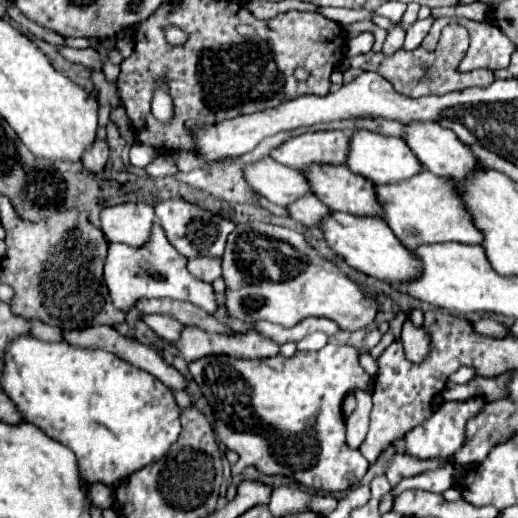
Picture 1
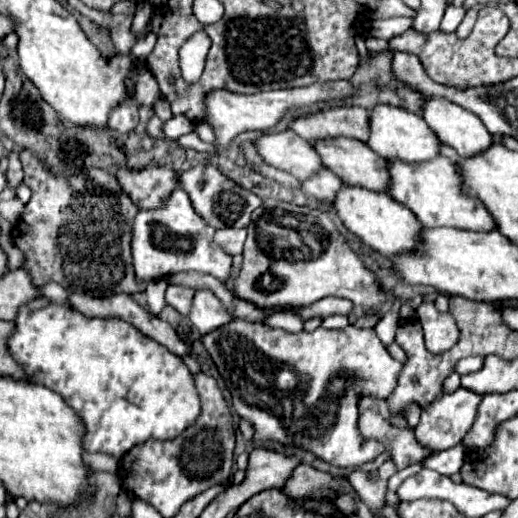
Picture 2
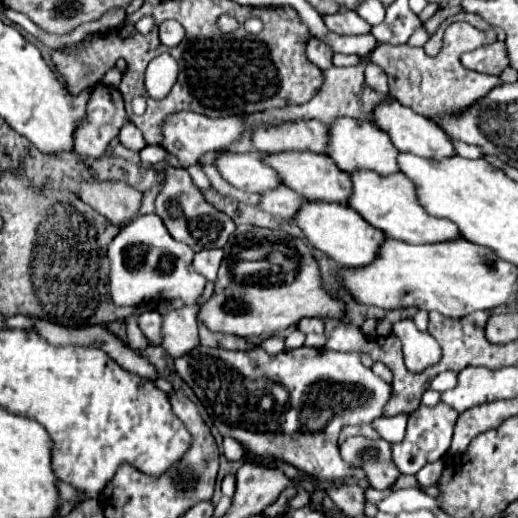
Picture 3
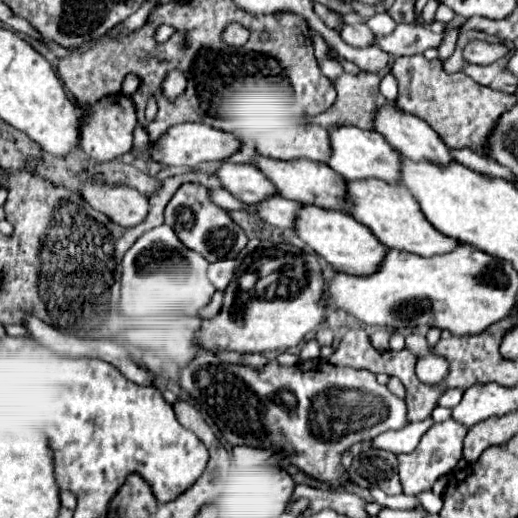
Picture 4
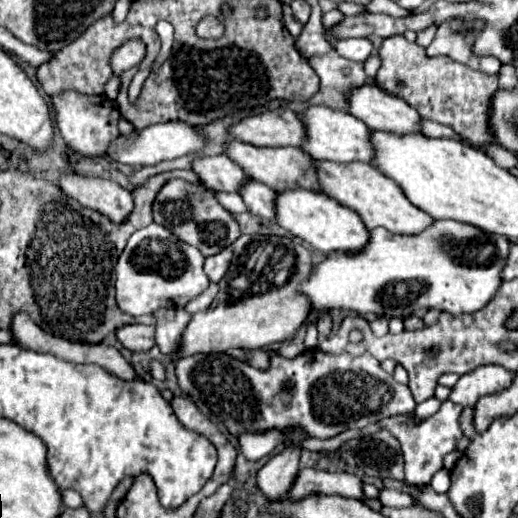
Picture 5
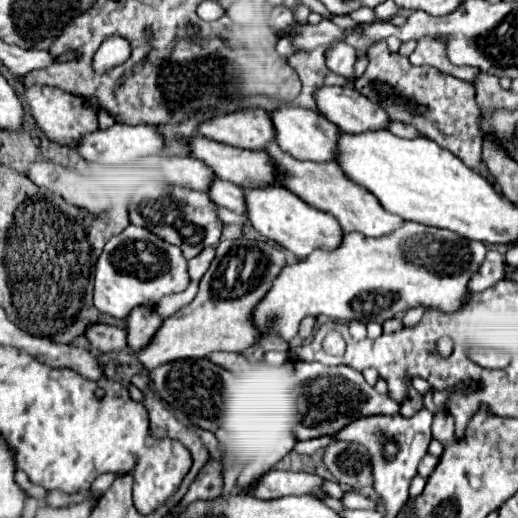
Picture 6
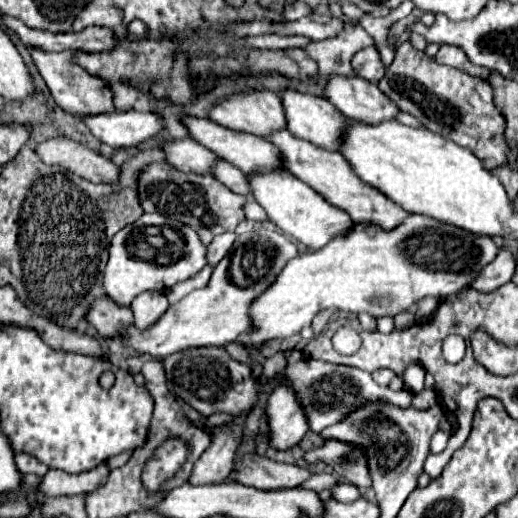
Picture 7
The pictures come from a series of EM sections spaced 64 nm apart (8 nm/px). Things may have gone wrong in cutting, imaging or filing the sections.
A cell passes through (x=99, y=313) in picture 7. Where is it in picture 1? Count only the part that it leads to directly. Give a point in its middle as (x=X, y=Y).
(x=166, y=327)

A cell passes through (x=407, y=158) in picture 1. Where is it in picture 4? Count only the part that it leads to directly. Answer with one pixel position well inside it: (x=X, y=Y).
(x=356, y=154)

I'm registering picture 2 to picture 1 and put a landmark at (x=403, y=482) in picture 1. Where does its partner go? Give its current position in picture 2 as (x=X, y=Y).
(x=417, y=466)

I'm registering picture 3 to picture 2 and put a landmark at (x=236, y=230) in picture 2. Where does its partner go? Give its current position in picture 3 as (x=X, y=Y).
(x=211, y=255)

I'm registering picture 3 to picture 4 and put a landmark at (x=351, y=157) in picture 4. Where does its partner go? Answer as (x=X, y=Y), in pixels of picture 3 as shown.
(x=338, y=144)

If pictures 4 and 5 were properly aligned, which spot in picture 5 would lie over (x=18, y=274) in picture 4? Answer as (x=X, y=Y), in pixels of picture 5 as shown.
(x=13, y=282)

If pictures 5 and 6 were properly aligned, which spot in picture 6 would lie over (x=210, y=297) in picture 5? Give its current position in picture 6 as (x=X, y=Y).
(x=189, y=300)

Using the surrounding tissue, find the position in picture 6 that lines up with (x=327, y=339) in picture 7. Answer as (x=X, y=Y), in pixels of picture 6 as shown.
(x=316, y=345)

